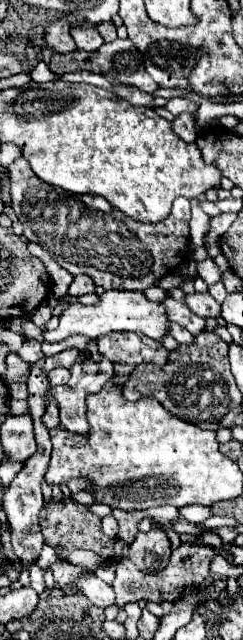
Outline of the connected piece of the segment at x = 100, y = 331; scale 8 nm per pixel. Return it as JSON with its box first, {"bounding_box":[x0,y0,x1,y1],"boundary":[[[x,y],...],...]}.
{"bounding_box":[44,291,170,343],"boundary":[[[104,291],[98,305],[70,303],[70,307],[60,315],[60,323],[52,331],[44,331],[44,339],[50,343],[64,341],[70,335],[86,335],[90,339],[100,339],[112,331],[136,331],[144,333],[156,341],[162,341],[170,331],[170,319],[162,303],[148,301],[142,291]]]}

